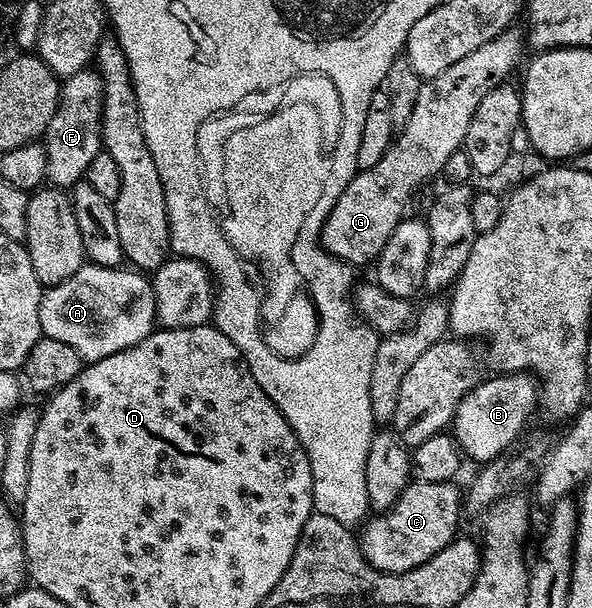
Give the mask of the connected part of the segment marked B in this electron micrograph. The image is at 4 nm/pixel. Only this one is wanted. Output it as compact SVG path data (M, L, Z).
M498 373L495 379L483 378L460 401L454 414L452 434L458 450L467 460L475 459L478 465L486 465L499 457L518 439L526 427L534 407L540 403L540 383L529 373Z

